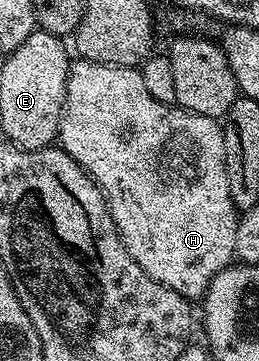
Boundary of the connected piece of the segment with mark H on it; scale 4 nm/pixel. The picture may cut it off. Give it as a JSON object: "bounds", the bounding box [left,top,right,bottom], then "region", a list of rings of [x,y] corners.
{"bounds":[58,60,238,299],"region":[[[76,60],[68,68],[58,146],[96,181],[128,254],[140,267],[183,298],[203,299],[214,276],[234,258],[238,211],[230,200],[230,180],[226,180],[223,125],[210,116],[154,100],[135,66]]]}

